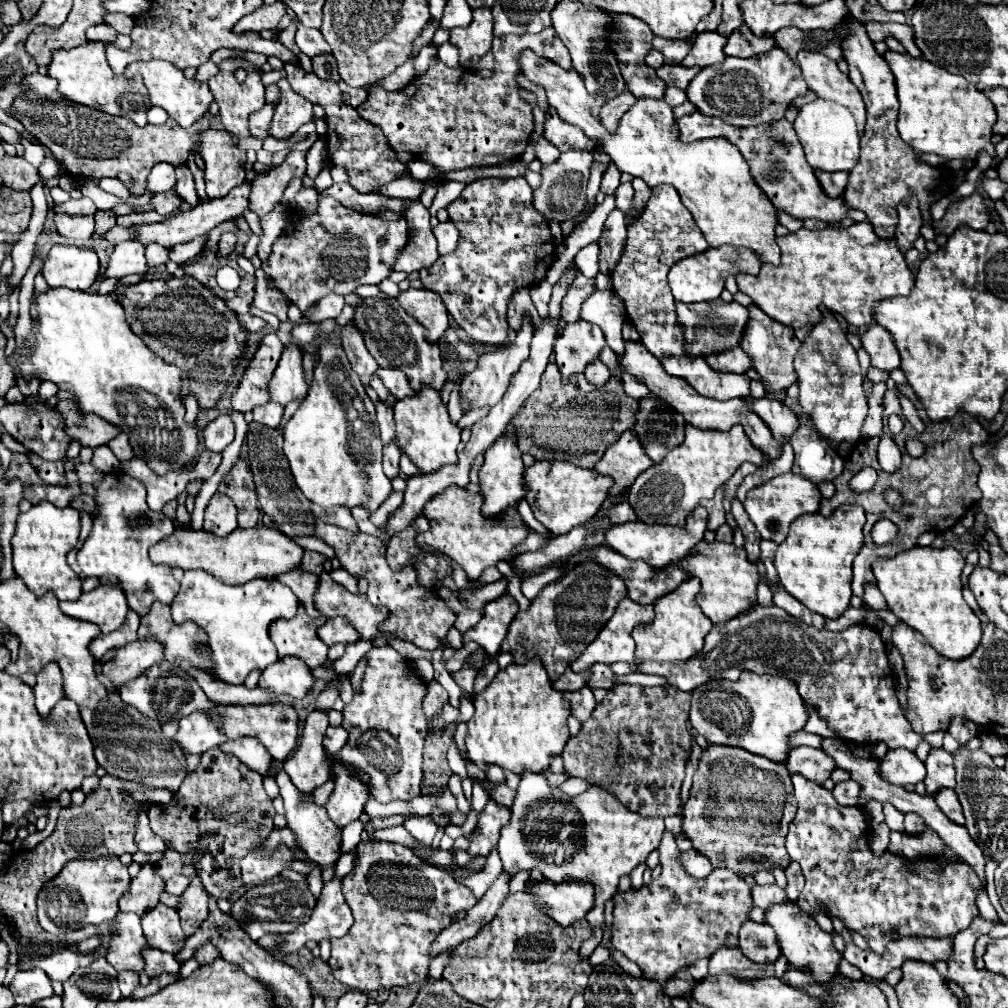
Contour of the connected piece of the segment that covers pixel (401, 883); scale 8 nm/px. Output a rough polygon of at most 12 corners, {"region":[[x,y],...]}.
{"region":[[398,846],[344,878],[338,982],[428,978],[430,944],[478,900]]}

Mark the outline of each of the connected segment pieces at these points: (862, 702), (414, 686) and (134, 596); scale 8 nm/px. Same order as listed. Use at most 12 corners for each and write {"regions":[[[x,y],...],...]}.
{"regions":[[[756,604],[688,664],[692,692],[742,670],[800,682],[844,742],[916,750],[880,634]],[[368,650],[338,756],[378,802],[420,796],[426,684]],[[108,474],[100,516],[78,550],[82,576],[116,576],[146,616],[180,582],[148,548],[174,522],[148,508],[144,486]]]}

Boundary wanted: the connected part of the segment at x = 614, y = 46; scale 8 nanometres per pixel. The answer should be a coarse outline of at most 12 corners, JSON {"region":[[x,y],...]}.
{"region":[[616,14],[600,40],[614,52],[636,98],[662,98],[666,84],[644,62],[652,30]]}

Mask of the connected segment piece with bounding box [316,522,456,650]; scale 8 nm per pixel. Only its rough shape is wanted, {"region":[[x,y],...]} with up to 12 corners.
{"region":[[318,522],[342,568],[390,610],[378,632],[436,650],[456,620],[386,544]]}

